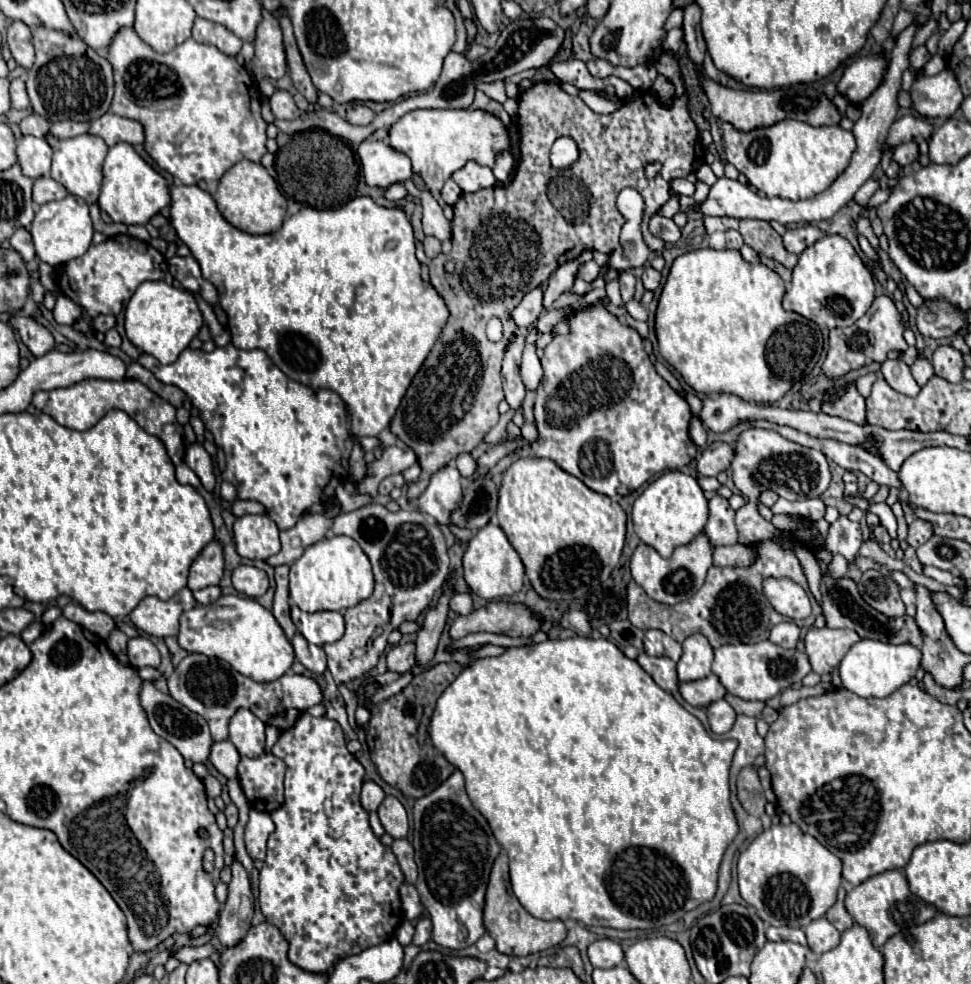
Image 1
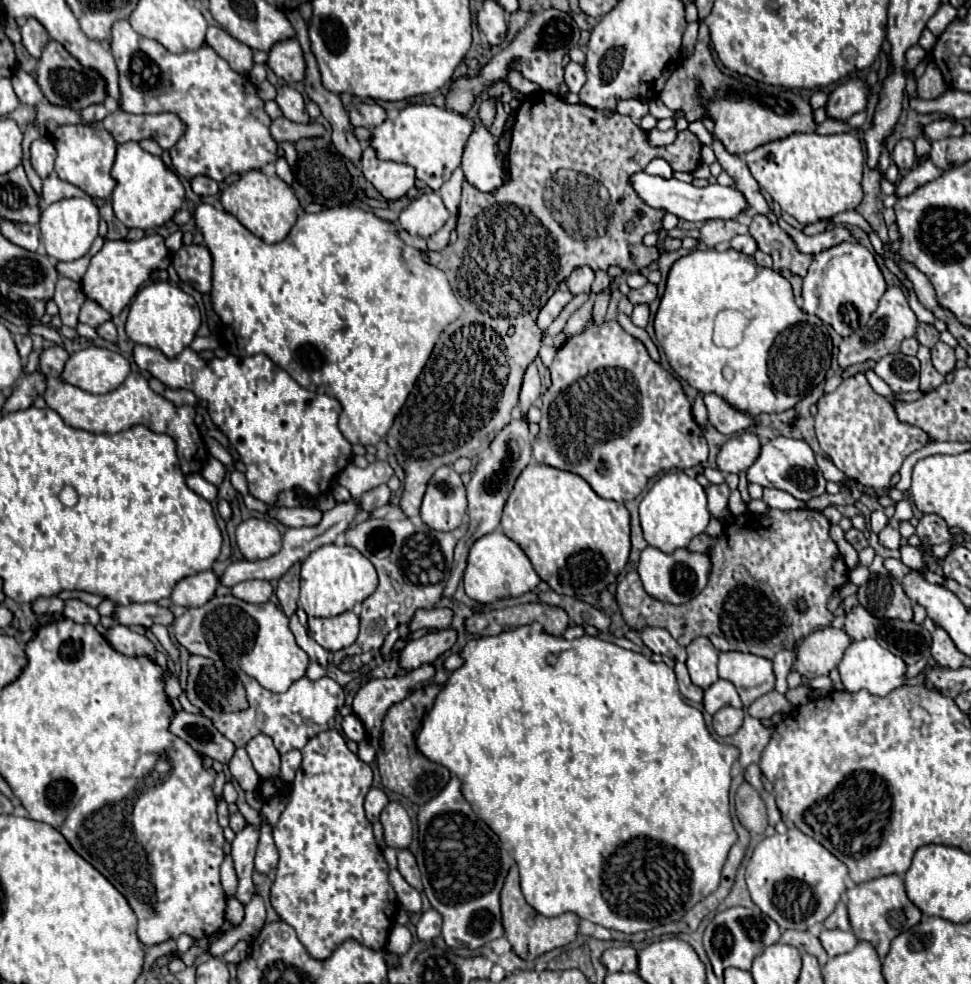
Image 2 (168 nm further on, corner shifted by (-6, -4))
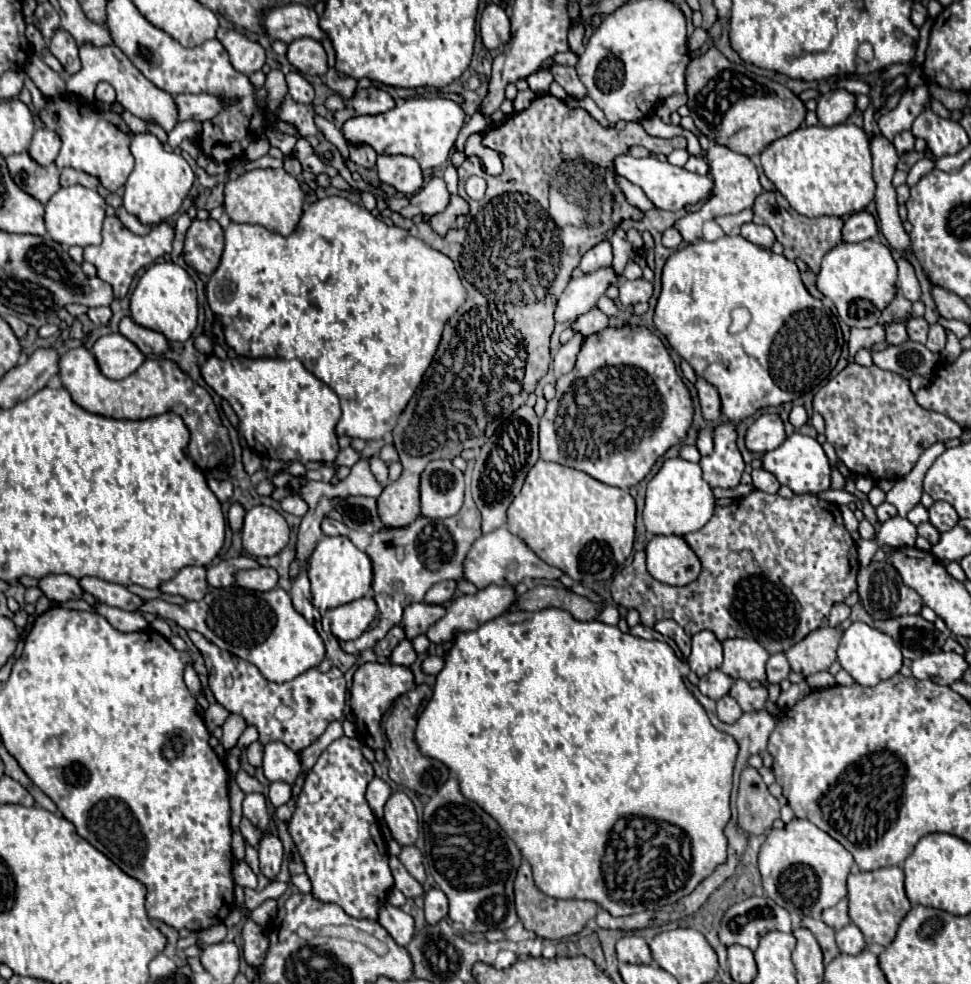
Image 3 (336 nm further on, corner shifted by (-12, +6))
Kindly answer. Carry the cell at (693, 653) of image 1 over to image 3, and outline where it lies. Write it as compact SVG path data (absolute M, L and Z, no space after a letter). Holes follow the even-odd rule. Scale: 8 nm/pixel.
M710 630L692 636L692 654L688 656L688 666L698 678L722 666L722 644Z

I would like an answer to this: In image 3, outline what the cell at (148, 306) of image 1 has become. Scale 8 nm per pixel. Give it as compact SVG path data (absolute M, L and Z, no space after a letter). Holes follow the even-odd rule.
M156 262L148 266L130 296L130 316L136 324L164 334L170 342L186 342L198 324L198 300L194 280L176 262Z

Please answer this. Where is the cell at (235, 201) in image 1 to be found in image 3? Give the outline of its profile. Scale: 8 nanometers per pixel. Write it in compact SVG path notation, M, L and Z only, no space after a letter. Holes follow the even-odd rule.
M284 168L278 170L250 170L226 184L226 200L224 208L232 222L236 224L260 224L270 232L288 236L296 228L300 216L302 216L302 204L304 204L304 192L294 176L290 176Z

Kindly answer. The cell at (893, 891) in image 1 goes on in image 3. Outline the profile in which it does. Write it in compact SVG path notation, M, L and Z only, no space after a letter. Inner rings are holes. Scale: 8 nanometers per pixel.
M898 866L858 872L848 876L848 914L850 920L862 930L866 944L888 946L898 930L898 924L910 910L910 900L904 892L904 872Z

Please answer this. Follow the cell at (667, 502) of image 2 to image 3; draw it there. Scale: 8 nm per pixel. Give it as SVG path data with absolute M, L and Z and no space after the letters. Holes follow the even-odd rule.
M668 458L662 468L654 474L646 488L646 506L644 506L644 524L650 534L676 534L684 536L688 532L700 530L714 512L714 494L712 488L704 482L702 470L698 464Z

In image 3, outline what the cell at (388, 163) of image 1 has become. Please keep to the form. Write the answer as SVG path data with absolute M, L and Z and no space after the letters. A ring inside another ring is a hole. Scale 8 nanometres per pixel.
M378 156L378 176L406 196L416 194L424 182L418 162L410 156Z

